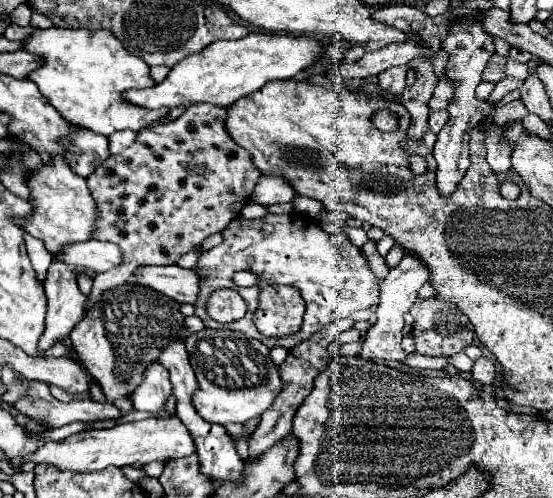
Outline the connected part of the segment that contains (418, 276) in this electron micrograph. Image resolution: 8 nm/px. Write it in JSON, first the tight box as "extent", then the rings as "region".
{"extent":[358,256,428,362],"region":[[[404,256],[402,262],[388,272],[388,276],[380,284],[380,302],[376,310],[376,324],[366,332],[366,338],[362,342],[362,348],[358,352],[358,358],[368,362],[392,362],[406,358],[406,352],[400,346],[402,340],[402,328],[405,326],[404,314],[410,310],[410,306],[416,302],[418,290],[428,282],[428,272],[418,264],[418,260],[412,260],[412,256]]]}

